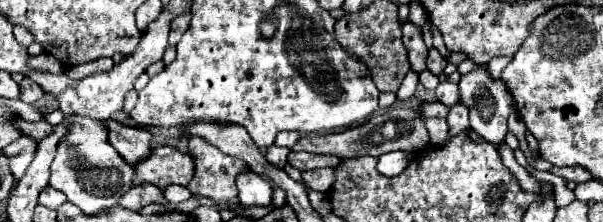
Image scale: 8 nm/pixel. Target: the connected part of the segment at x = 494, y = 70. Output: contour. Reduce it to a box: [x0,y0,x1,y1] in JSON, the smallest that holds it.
[488,56,510,80]

